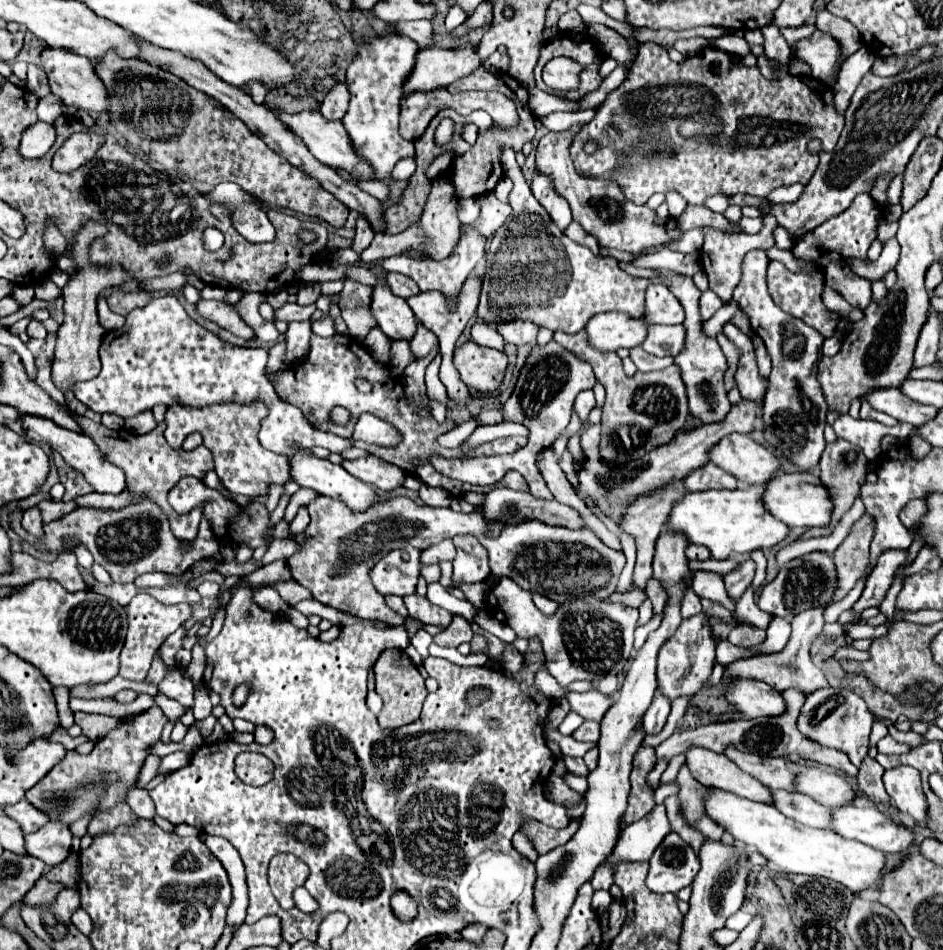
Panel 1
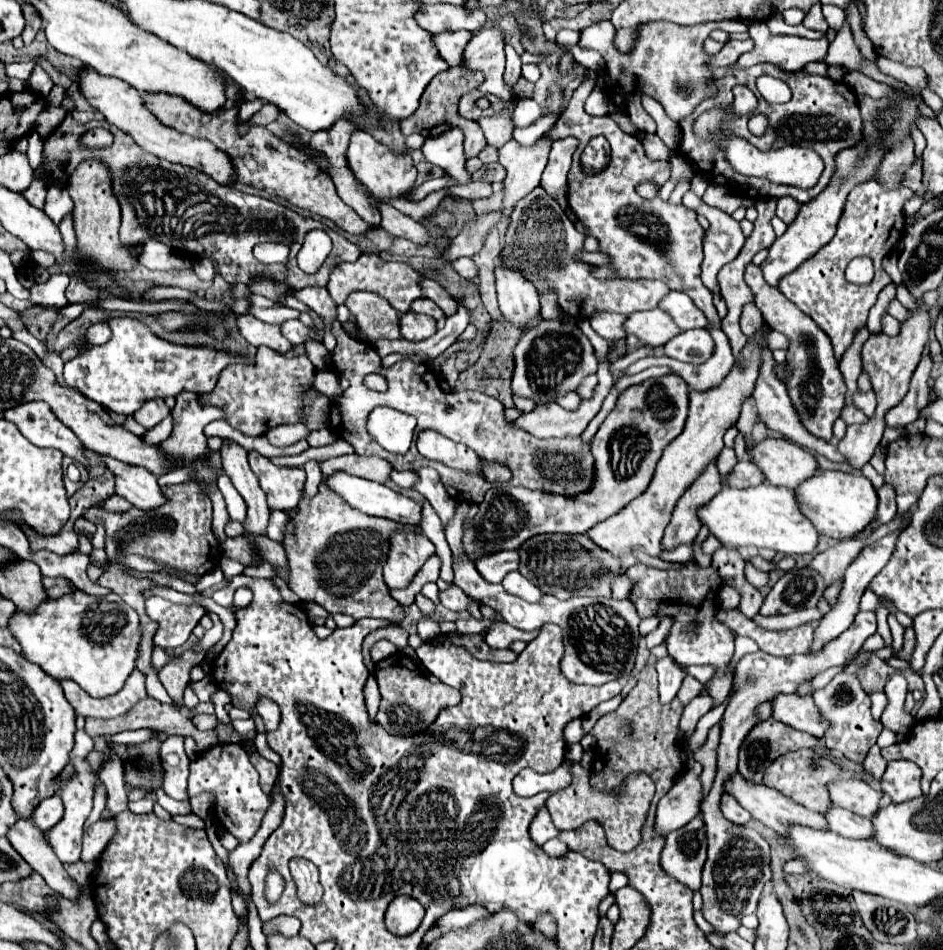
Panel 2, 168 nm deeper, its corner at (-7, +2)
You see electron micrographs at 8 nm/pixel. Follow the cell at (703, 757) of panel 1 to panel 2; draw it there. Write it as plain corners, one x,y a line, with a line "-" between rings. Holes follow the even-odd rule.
735,774
735,776
727,782
727,790
729,790
729,794
733,794
733,796
737,798
737,802
741,802
741,806
743,806
745,810
751,812
751,816
753,816
755,820
763,822
767,828
771,828
771,830
777,832
779,836
787,836
789,828
795,826
795,824
799,824
799,826
809,826
809,828
815,828
815,830
829,830
829,824
827,824
827,820
825,820
821,814
807,810
805,806
801,806
801,804
797,804
797,802
785,798
783,794
777,794
777,790
773,790
773,788
769,788
769,786
755,786
753,782
745,782
745,780
741,778
741,774

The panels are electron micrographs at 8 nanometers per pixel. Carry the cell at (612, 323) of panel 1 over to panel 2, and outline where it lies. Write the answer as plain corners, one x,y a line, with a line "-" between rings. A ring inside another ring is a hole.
661,308
631,314
625,322
625,330
627,334
635,334
641,342
649,346
665,346
665,342
683,332
675,324
675,320

